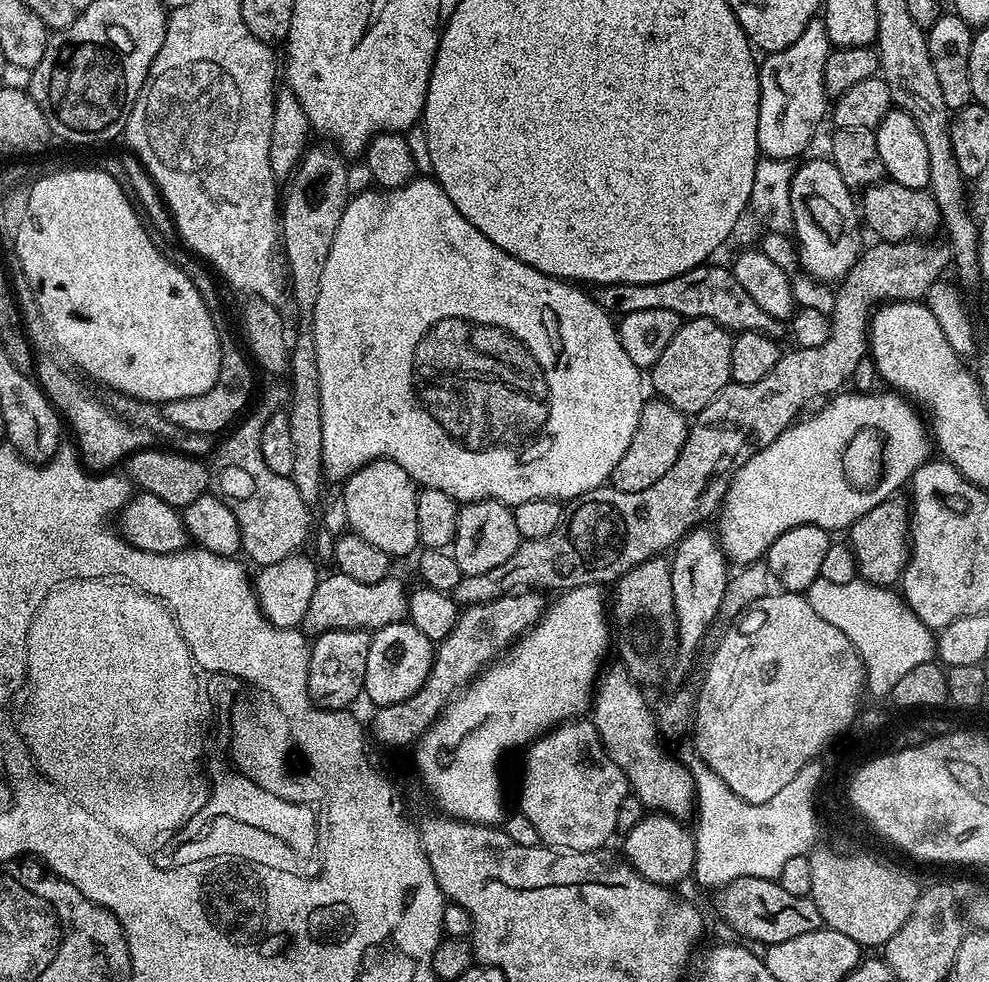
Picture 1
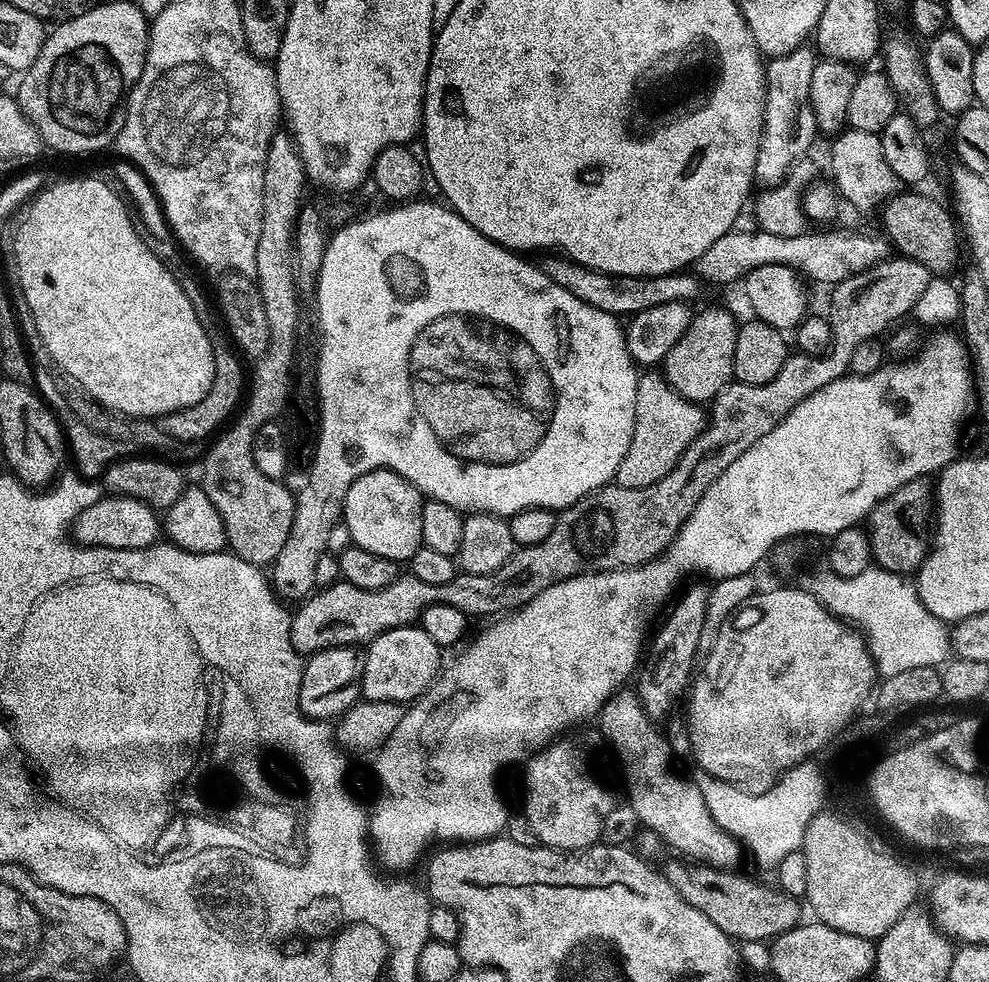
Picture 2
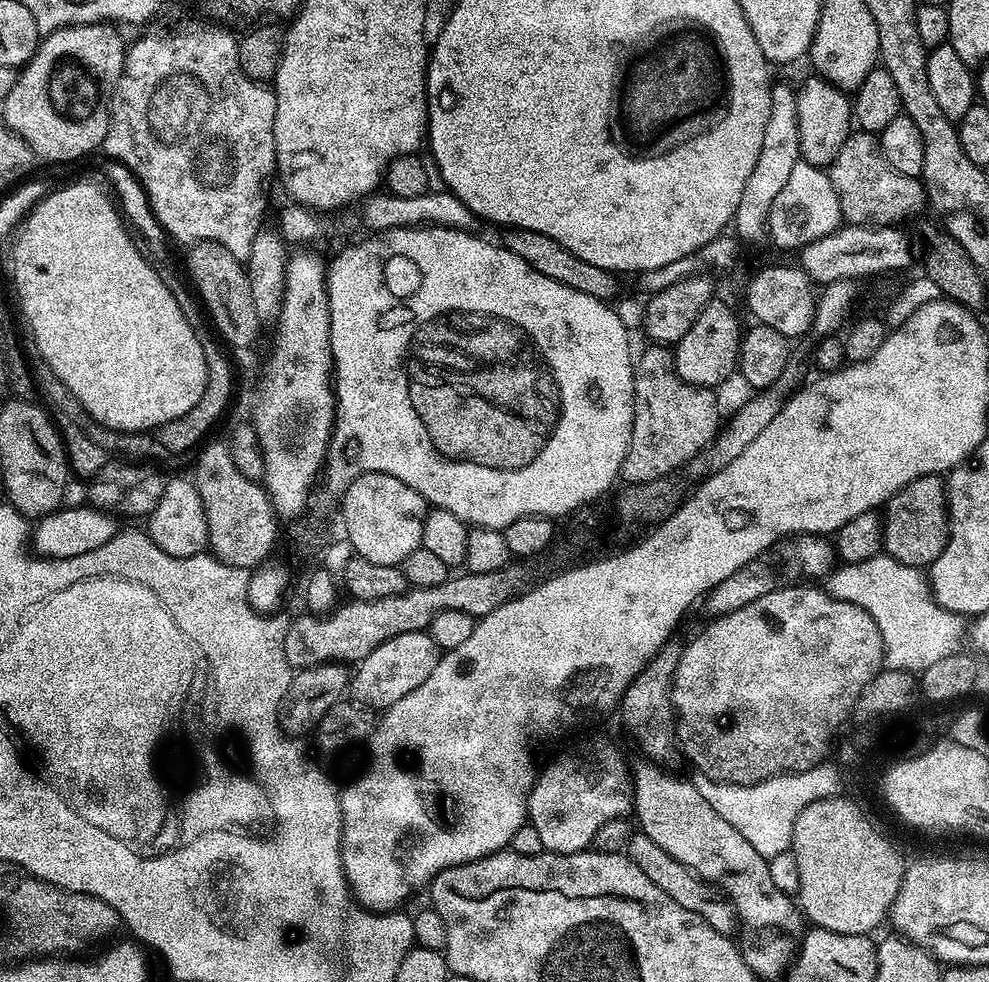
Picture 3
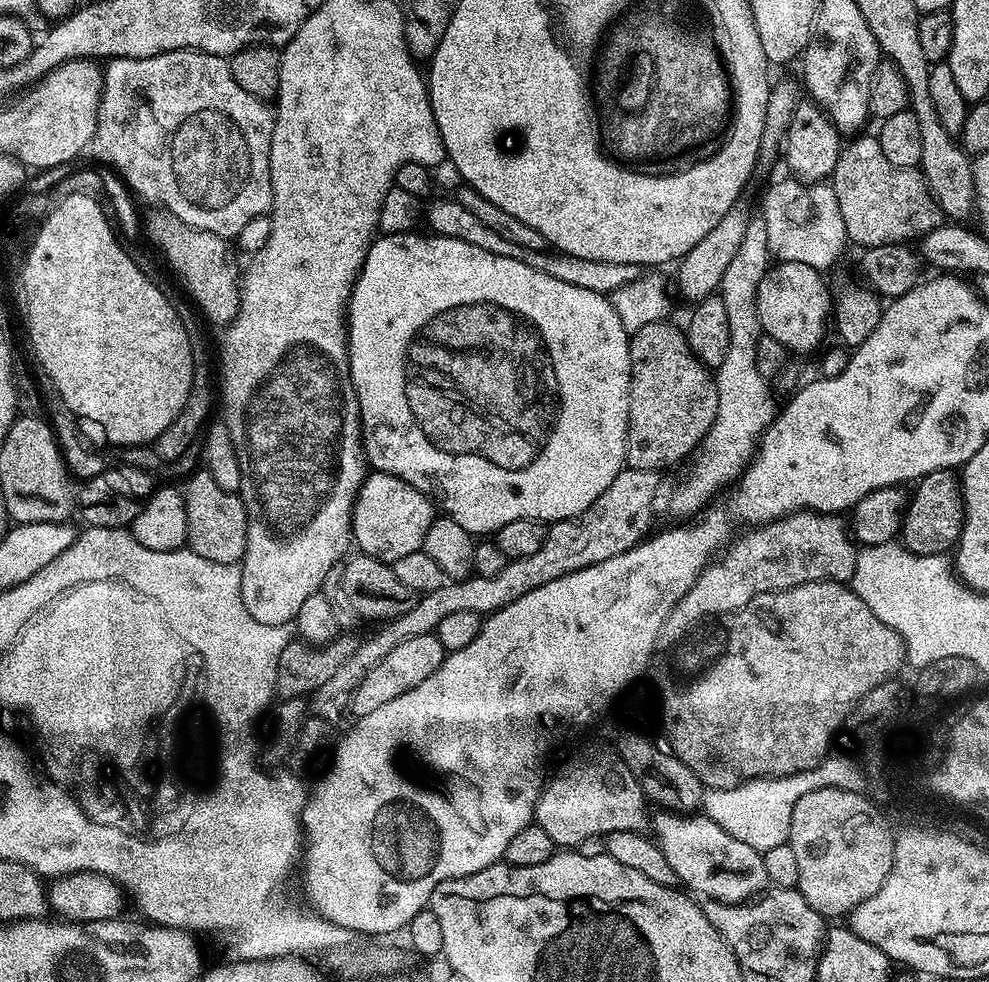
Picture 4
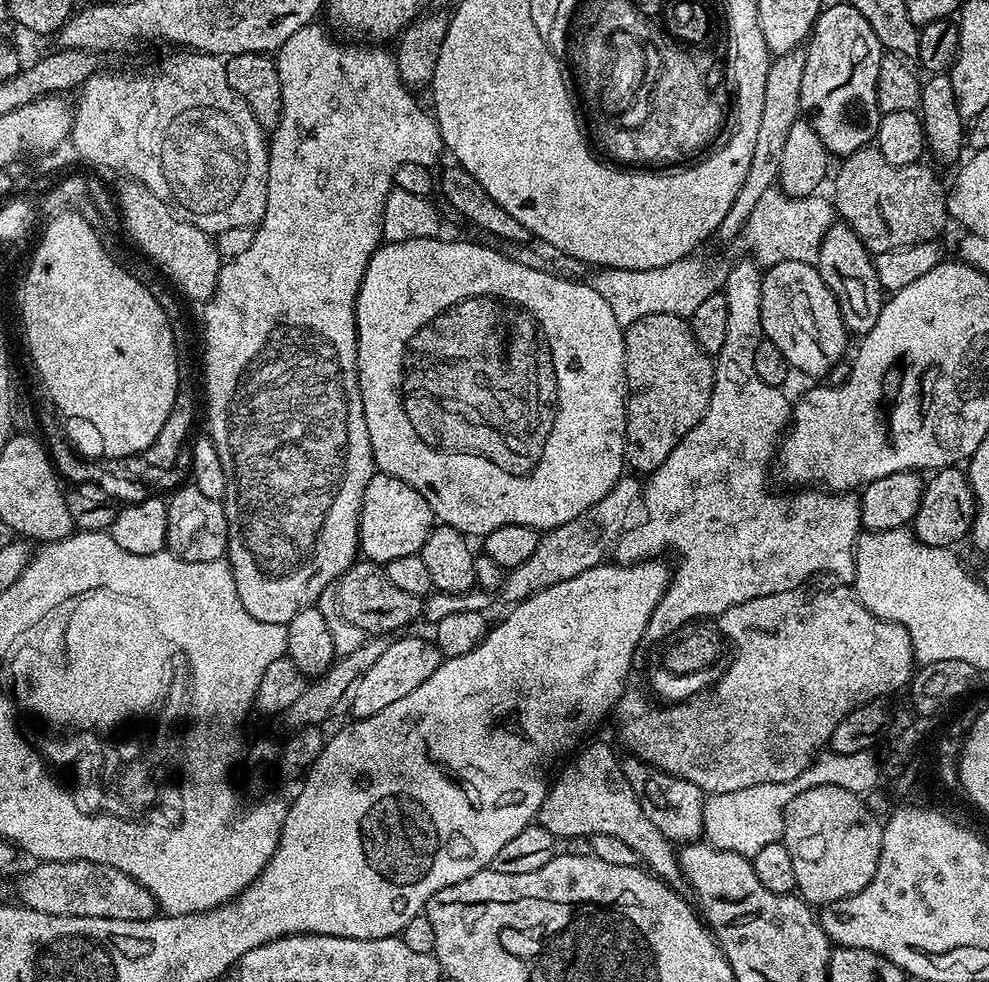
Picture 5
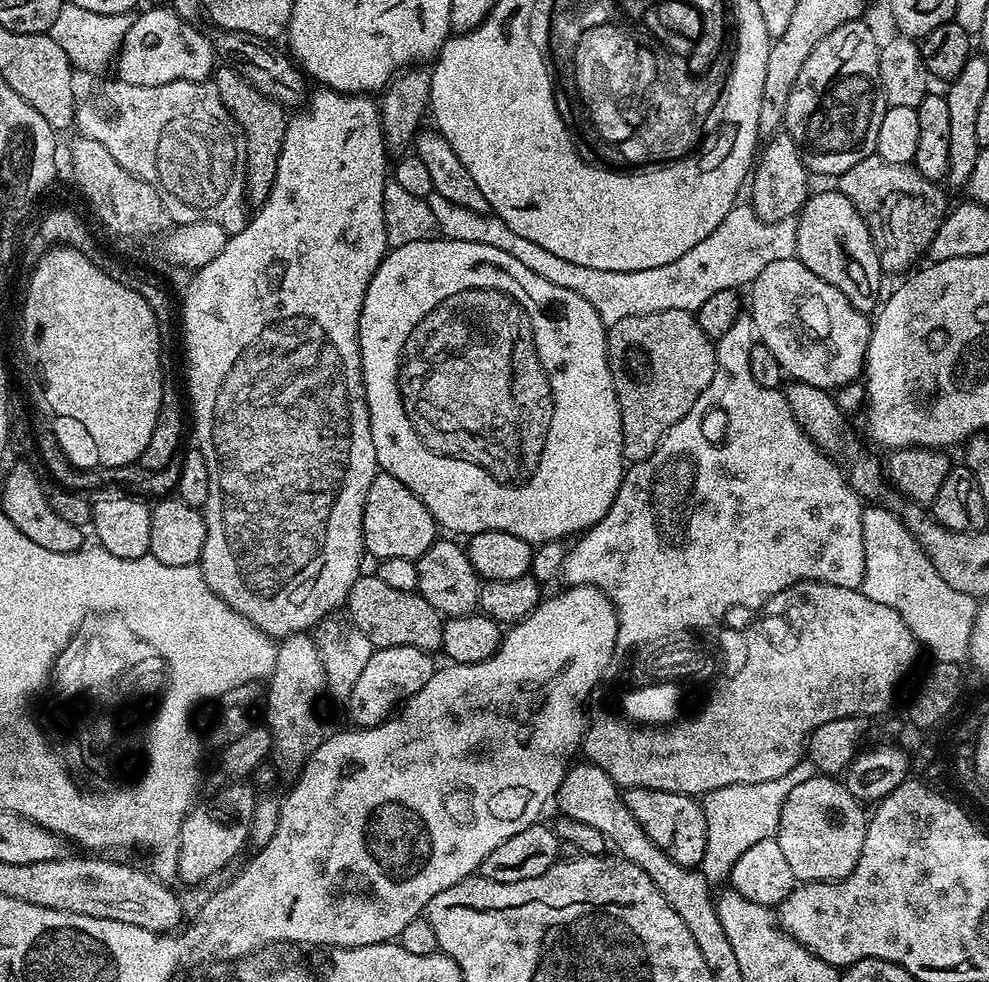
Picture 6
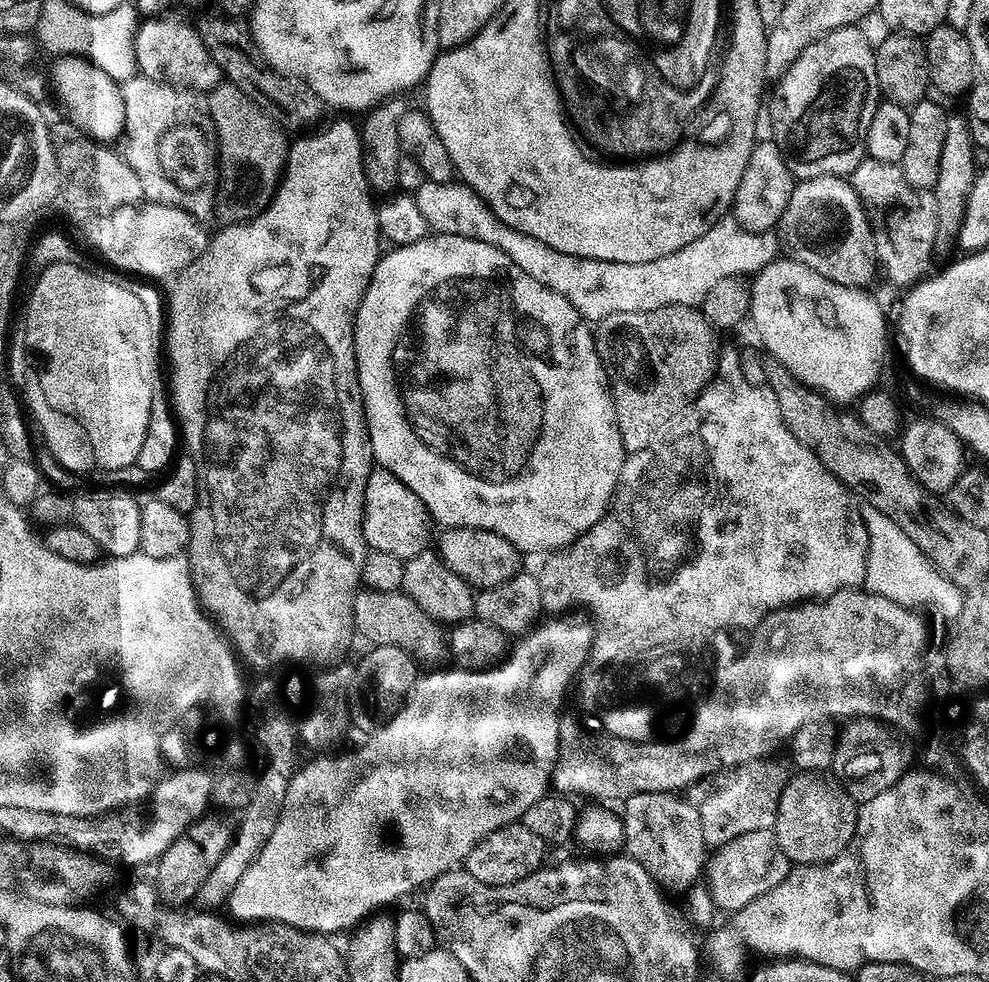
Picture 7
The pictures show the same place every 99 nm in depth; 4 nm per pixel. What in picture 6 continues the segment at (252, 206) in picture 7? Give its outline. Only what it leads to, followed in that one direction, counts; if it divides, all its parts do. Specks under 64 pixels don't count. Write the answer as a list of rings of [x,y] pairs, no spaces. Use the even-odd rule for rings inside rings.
[[[217,67],[214,83],[218,86],[218,94],[222,94],[222,102],[233,116],[242,142],[246,146],[246,190],[249,205],[259,206],[268,201],[268,195],[274,186],[284,131],[288,125],[286,109],[277,100],[262,94],[262,90],[255,88],[235,67]]]

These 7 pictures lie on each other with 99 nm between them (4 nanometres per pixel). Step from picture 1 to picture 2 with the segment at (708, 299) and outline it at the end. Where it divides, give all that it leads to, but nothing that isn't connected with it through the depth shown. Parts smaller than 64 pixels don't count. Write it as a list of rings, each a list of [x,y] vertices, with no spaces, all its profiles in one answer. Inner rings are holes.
[[[548,254],[542,261],[544,273],[550,278],[550,282],[558,282],[562,290],[570,290],[574,298],[582,298],[594,310],[602,310],[606,314],[617,318],[631,318],[637,312],[646,310],[650,306],[673,304],[675,302],[692,302],[696,296],[695,275],[669,274],[667,276],[612,276],[608,272],[599,272],[593,268],[582,266],[578,262],[569,260],[563,254]]]

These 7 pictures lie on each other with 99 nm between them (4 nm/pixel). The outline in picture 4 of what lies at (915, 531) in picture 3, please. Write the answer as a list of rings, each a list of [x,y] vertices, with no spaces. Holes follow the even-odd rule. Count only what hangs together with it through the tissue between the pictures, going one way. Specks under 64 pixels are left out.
[[[943,468],[926,474],[920,480],[915,481],[916,488],[906,500],[904,518],[900,525],[899,539],[904,547],[909,548],[919,556],[942,556],[951,553],[960,543],[962,526],[964,525],[964,495],[960,489],[960,476],[953,469]]]

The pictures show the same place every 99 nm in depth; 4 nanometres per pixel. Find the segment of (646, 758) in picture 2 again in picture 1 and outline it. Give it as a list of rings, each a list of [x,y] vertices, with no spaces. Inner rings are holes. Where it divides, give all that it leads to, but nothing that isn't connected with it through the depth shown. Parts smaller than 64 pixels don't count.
[[[616,662],[613,668],[605,667],[598,683],[594,689],[594,699],[590,704],[592,716],[591,723],[594,725],[594,732],[600,735],[603,751],[614,761],[620,769],[624,771],[624,776],[628,779],[628,787],[631,795],[637,796],[645,809],[653,813],[663,813],[665,816],[675,818],[691,817],[696,803],[696,784],[692,781],[692,776],[688,772],[687,764],[681,764],[675,755],[672,756],[660,745],[662,735],[656,725],[656,717],[653,709],[648,708],[648,700],[643,696],[641,685],[637,684],[624,665]]]

